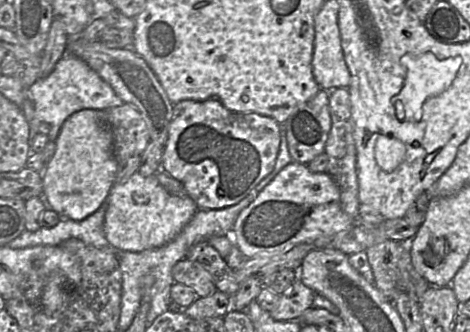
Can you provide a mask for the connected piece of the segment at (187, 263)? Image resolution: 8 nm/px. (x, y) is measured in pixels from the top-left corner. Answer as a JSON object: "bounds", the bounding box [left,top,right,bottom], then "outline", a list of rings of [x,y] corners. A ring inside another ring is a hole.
{"bounds":[172,258,216,297],"outline":[[[185,258],[172,268],[175,282],[190,287],[199,297],[207,297],[216,291],[211,274],[198,262]]]}

